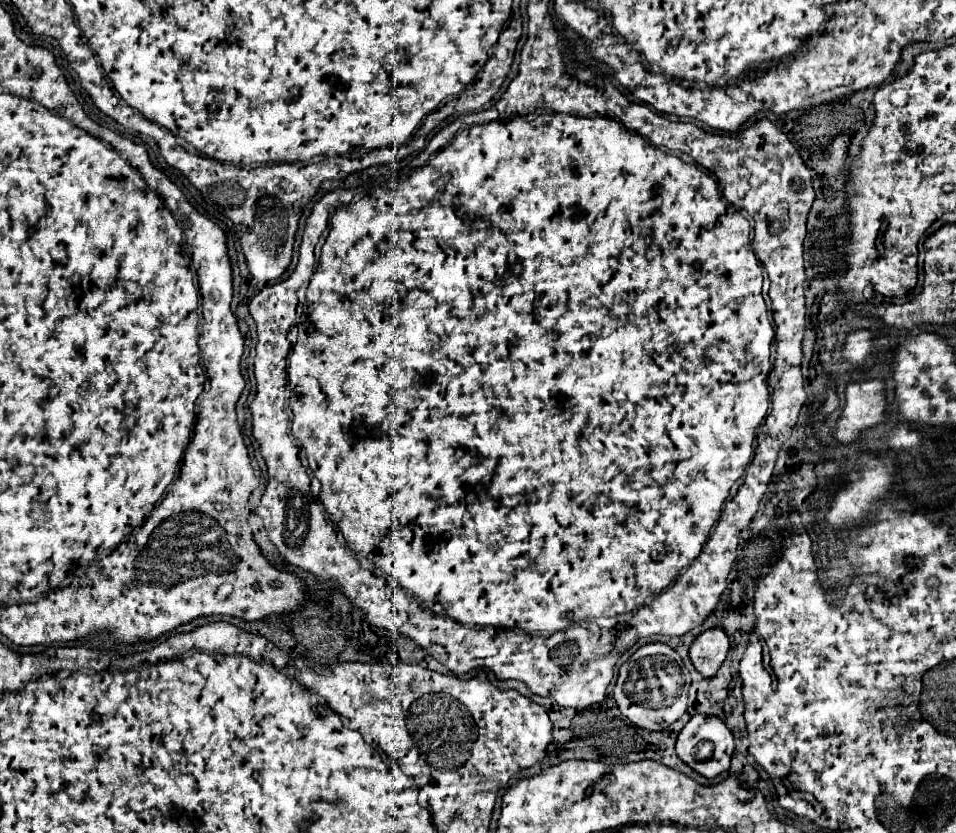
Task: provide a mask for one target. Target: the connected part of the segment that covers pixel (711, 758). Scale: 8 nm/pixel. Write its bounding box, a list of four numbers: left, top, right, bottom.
[675,714,733,778]

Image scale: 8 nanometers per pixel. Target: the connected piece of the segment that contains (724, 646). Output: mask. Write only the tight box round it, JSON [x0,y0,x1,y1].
[689,628,729,678]

